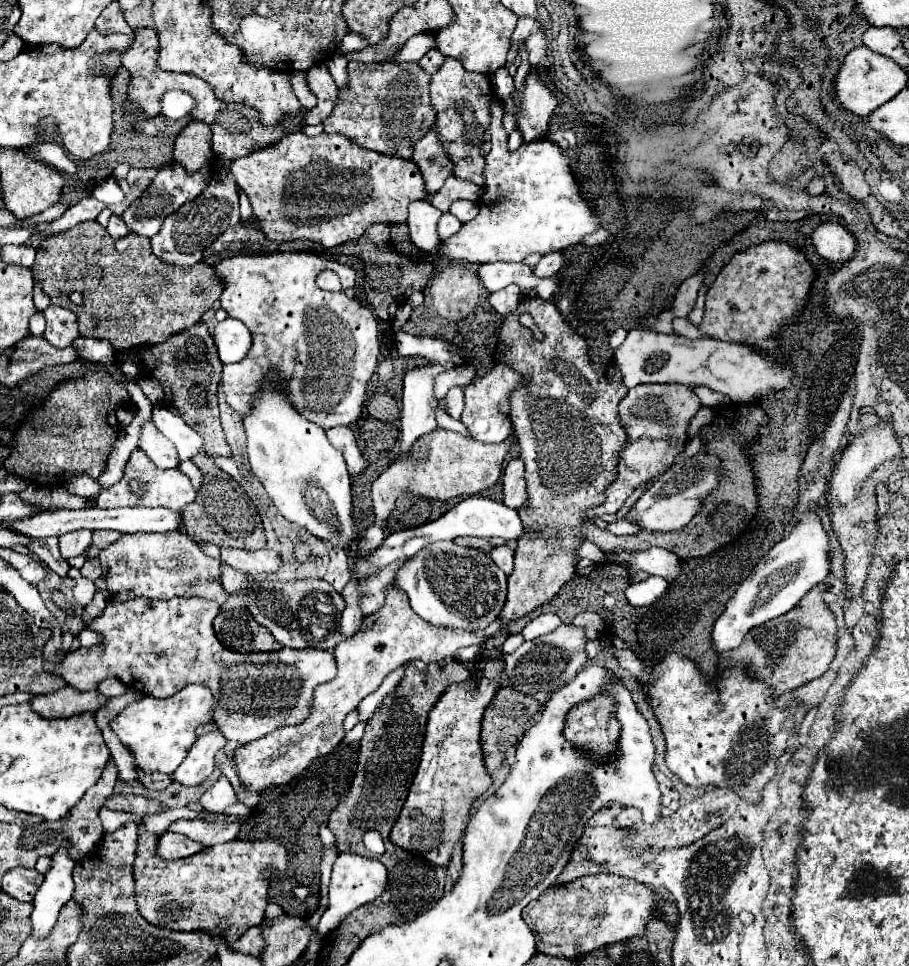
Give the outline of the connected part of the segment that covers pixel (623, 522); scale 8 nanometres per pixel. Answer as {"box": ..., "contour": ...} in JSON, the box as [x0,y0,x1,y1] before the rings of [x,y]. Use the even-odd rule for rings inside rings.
{"box":[607,519,639,535],"contour":[[[617,519],[617,521],[609,521],[607,531],[613,535],[633,535],[639,533],[639,527],[631,527],[631,521],[627,519]]]}

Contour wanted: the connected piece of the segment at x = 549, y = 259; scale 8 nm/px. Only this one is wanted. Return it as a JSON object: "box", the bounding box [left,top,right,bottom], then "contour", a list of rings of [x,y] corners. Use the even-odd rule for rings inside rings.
{"box":[533,251,563,277],"contour":[[[555,251],[555,253],[547,253],[541,257],[541,261],[535,265],[533,269],[533,275],[535,277],[551,277],[551,275],[557,275],[559,269],[563,267],[563,253]]]}

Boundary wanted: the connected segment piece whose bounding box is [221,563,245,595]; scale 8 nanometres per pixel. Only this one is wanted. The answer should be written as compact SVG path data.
M227 563L221 565L221 573L223 573L223 587L225 587L225 591L227 591L229 595L235 595L235 575L245 575L245 573L233 569L233 567L227 565Z

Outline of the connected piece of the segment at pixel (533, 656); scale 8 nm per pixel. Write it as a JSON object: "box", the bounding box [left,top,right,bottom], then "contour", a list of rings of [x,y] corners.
{"box":[505,625,587,695],"contour":[[[561,625],[557,631],[537,637],[533,641],[525,641],[519,649],[505,655],[505,677],[513,689],[535,695],[539,691],[555,691],[567,685],[579,669],[587,663],[585,657],[585,633],[573,625]]]}

